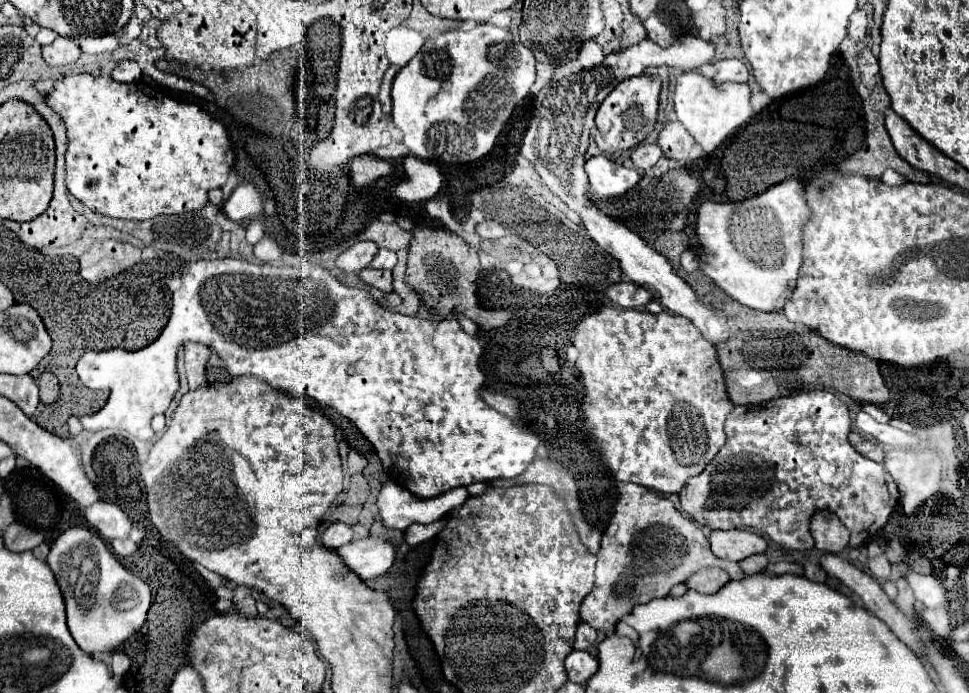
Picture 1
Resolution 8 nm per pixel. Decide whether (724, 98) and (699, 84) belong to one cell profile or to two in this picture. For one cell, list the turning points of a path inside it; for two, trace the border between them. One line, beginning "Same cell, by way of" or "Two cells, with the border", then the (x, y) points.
Same cell, by way of (709, 96)

